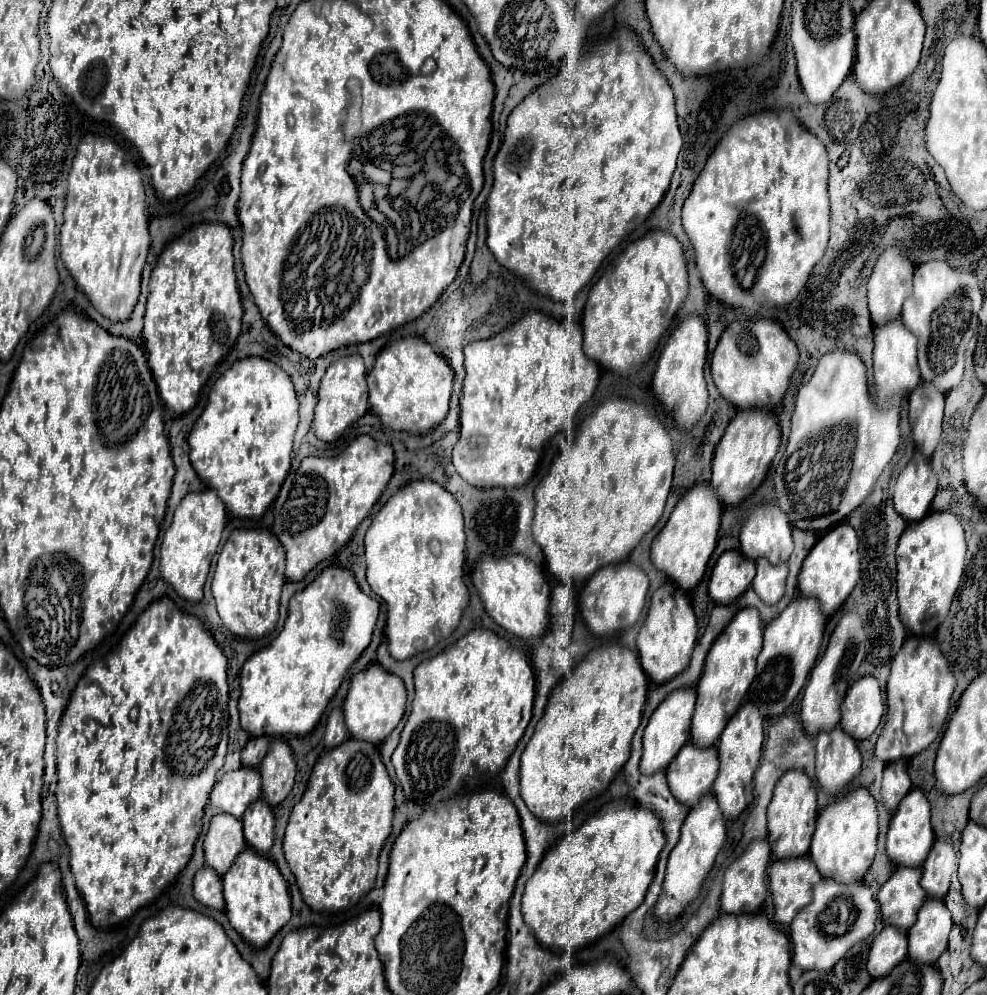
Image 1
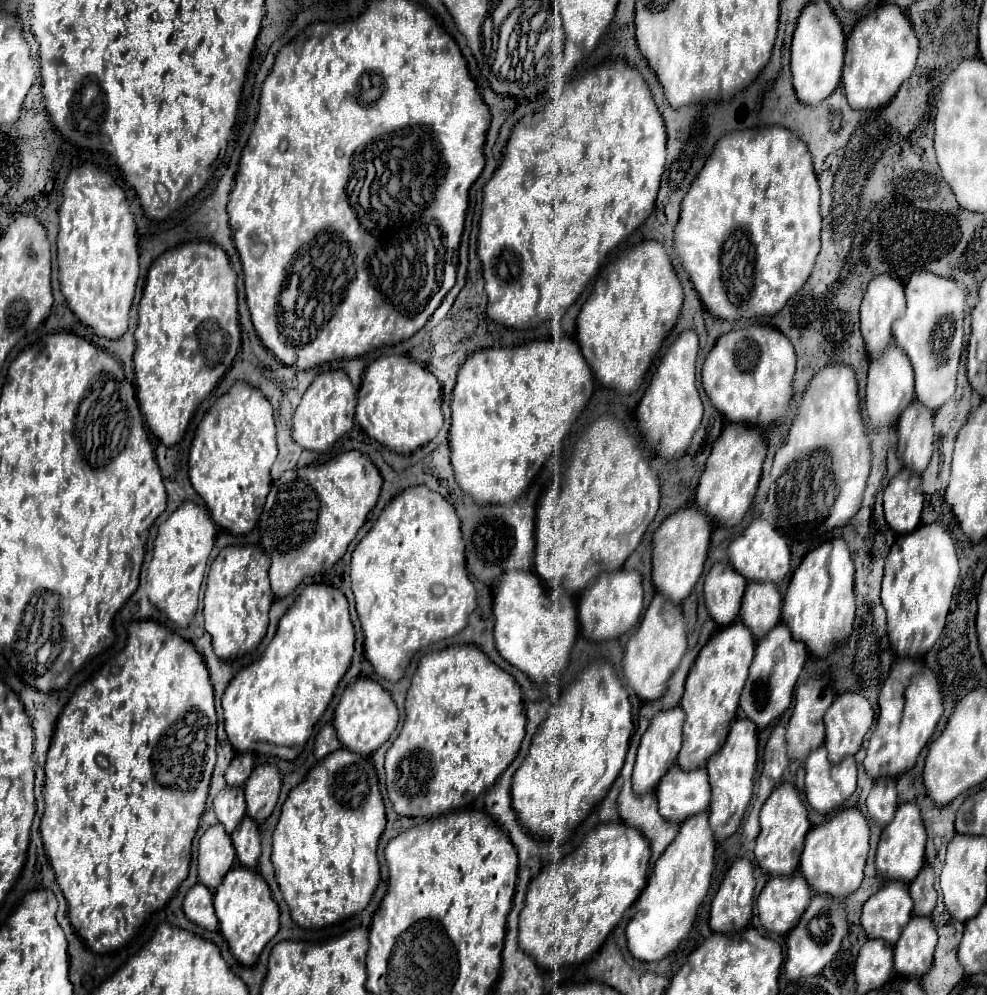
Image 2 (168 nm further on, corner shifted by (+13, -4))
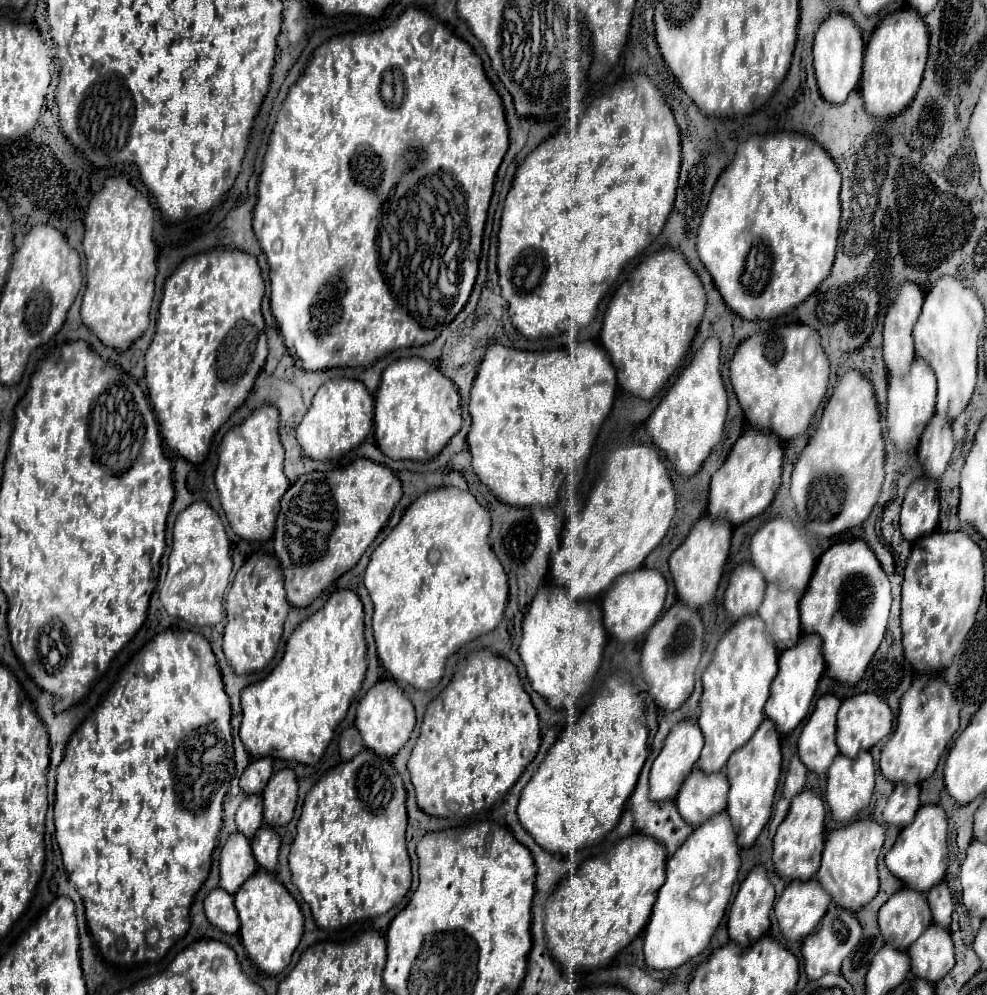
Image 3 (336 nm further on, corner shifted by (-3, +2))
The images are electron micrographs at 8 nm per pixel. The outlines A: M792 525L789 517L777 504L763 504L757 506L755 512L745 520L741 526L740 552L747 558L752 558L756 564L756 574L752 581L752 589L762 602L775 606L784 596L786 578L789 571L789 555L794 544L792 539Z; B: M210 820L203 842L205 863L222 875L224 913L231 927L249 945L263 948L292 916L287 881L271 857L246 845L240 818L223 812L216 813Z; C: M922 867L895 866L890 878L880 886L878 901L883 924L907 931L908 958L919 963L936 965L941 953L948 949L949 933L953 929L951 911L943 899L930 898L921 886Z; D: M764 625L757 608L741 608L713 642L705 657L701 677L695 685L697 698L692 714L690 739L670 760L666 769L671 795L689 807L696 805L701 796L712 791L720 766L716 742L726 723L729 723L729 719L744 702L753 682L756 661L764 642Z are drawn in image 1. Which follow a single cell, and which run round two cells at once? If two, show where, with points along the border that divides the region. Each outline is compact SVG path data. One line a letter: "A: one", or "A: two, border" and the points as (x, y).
A: two, border (754, 560), (762, 556), (771, 562), (788, 561)
B: two, border (246, 845), (233, 860), (221, 874)
C: two, border (927, 896), (916, 911), (915, 921), (907, 931)
D: two, border (689, 739), (697, 746), (715, 745)

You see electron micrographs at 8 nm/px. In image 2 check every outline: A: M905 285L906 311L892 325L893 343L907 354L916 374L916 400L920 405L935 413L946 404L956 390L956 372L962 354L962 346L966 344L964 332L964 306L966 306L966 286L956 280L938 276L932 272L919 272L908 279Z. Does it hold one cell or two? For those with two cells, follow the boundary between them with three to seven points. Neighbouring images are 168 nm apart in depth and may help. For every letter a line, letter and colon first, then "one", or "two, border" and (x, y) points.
A: one

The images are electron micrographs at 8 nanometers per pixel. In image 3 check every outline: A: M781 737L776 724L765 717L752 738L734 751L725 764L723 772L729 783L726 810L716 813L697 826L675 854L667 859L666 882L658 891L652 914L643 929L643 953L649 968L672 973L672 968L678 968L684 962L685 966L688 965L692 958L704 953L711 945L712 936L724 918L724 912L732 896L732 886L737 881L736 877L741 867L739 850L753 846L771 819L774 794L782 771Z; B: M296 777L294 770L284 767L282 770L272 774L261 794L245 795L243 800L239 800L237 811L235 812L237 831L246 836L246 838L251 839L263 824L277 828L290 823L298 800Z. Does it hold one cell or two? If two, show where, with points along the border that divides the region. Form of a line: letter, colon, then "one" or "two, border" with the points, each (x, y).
A: two, border (726, 811), (735, 833), (736, 843), (740, 847)
B: two, border (261, 794), (260, 797), (263, 803), (262, 821), (264, 823)

